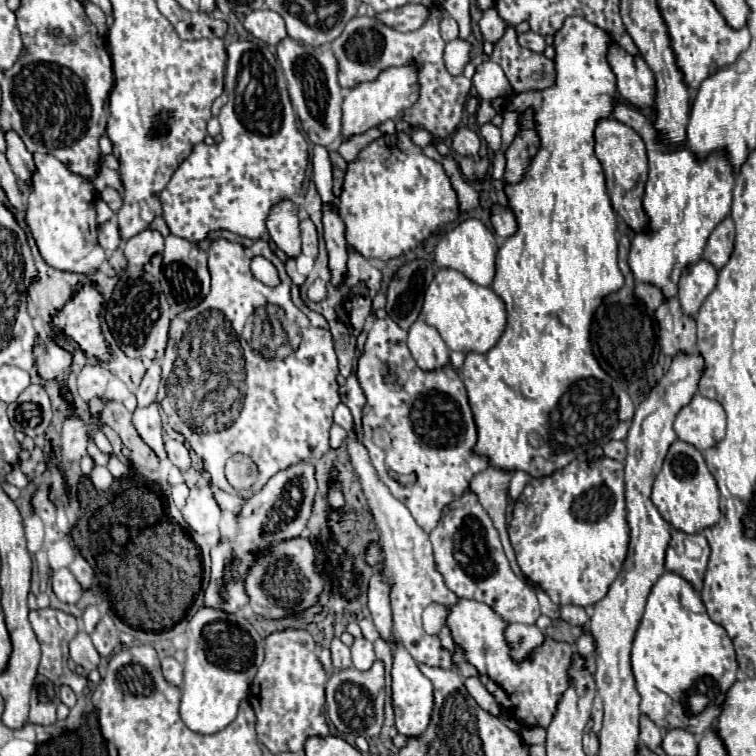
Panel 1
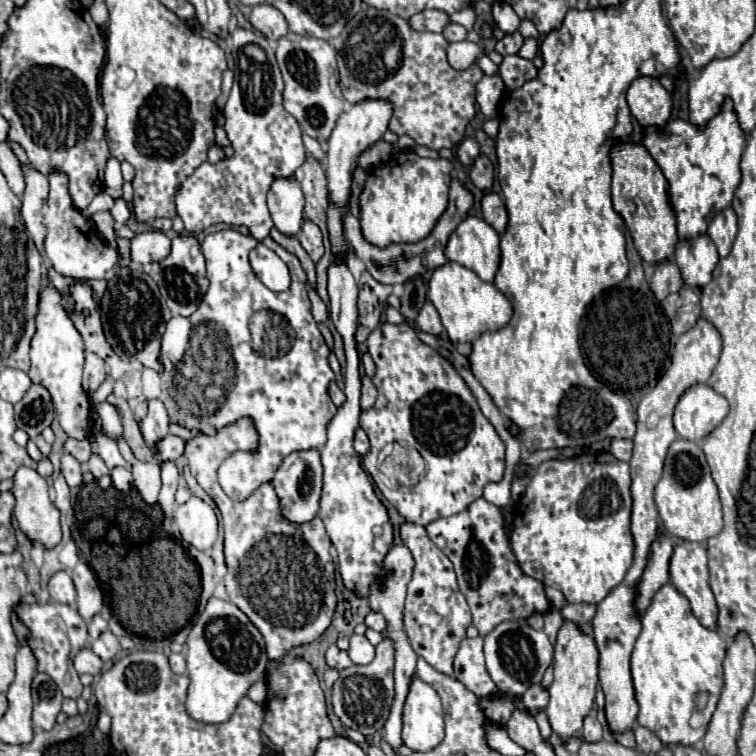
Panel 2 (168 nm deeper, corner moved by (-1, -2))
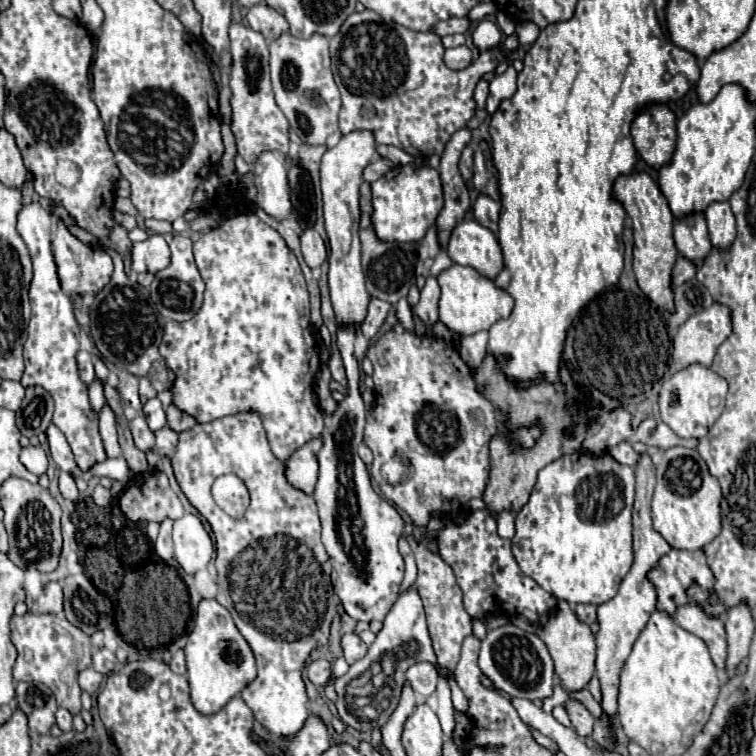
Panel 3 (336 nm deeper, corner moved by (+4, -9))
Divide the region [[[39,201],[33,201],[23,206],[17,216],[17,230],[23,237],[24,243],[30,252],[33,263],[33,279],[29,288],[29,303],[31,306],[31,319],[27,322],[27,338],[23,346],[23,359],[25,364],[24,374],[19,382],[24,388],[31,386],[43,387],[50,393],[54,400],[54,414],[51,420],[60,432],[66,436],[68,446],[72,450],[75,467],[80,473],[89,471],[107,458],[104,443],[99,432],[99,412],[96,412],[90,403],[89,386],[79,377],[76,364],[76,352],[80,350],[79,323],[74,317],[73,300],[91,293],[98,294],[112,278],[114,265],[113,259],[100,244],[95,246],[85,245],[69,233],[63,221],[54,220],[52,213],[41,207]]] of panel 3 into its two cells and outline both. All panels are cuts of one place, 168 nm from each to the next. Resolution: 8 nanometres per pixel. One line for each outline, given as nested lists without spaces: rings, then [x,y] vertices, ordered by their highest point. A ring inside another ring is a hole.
[[[38,202],[23,206],[17,216],[18,233],[23,237],[33,263],[33,279],[29,288],[31,319],[27,322],[27,338],[23,346],[25,369],[19,383],[24,388],[43,387],[50,393],[55,406],[51,423],[66,436],[74,465],[82,473],[104,461],[107,453],[99,432],[99,412],[90,403],[89,386],[81,381],[76,364],[76,352],[80,350],[79,323],[74,317],[74,299],[59,284],[52,250],[55,220],[52,213]]]
[[[61,220],[55,221],[52,250],[57,266],[59,284],[62,290],[72,299],[79,298],[87,293],[91,293],[91,295],[98,294],[99,290],[103,289],[112,278],[114,271],[113,259],[105,251],[105,248],[100,244],[95,246],[85,245],[69,233]]]

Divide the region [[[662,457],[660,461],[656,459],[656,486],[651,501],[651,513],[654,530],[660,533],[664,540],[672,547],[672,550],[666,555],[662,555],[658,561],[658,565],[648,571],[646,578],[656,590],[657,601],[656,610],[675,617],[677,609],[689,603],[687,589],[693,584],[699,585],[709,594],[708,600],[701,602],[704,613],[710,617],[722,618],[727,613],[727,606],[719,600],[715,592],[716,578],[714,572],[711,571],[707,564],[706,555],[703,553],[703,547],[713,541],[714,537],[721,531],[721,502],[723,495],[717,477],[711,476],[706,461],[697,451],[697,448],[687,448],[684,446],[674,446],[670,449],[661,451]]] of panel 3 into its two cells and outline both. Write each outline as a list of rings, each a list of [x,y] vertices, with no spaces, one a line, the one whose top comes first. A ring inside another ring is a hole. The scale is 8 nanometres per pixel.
[[[674,446],[656,459],[656,486],[651,501],[654,530],[672,549],[697,551],[713,541],[721,531],[723,495],[717,477],[711,476],[697,448]]]
[[[672,549],[666,555],[660,557],[658,565],[648,571],[646,578],[654,585],[654,590],[656,590],[656,610],[661,610],[672,618],[675,617],[677,609],[689,603],[687,589],[693,584],[699,585],[709,594],[708,600],[700,603],[704,613],[714,618],[722,618],[727,613],[727,606],[723,605],[723,602],[719,600],[715,592],[716,578],[707,564],[707,558],[703,550]]]

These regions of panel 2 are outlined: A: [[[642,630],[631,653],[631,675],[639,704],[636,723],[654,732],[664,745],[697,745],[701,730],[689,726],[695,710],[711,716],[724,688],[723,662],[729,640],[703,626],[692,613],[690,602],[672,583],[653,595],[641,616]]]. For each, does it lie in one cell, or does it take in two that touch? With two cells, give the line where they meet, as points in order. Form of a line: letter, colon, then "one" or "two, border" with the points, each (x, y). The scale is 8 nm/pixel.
A: one

